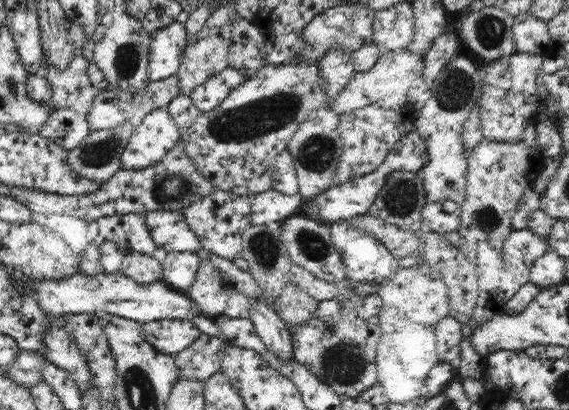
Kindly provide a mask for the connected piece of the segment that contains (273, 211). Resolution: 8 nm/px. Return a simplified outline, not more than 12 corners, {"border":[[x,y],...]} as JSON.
{"border":[[274,189],[251,197],[251,225],[281,222],[304,200]]}

